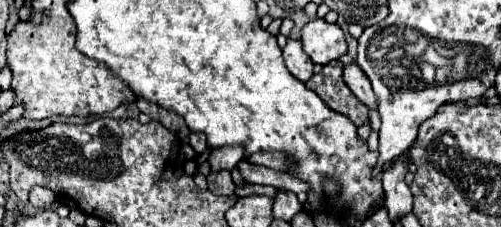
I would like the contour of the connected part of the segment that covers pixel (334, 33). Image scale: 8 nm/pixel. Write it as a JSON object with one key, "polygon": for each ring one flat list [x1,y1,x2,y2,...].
{"polygon":[[322,18,310,20,302,28,300,42,304,52,310,56,310,60,322,66,346,54,346,48,348,48,344,40,344,32,336,24,328,24]]}

